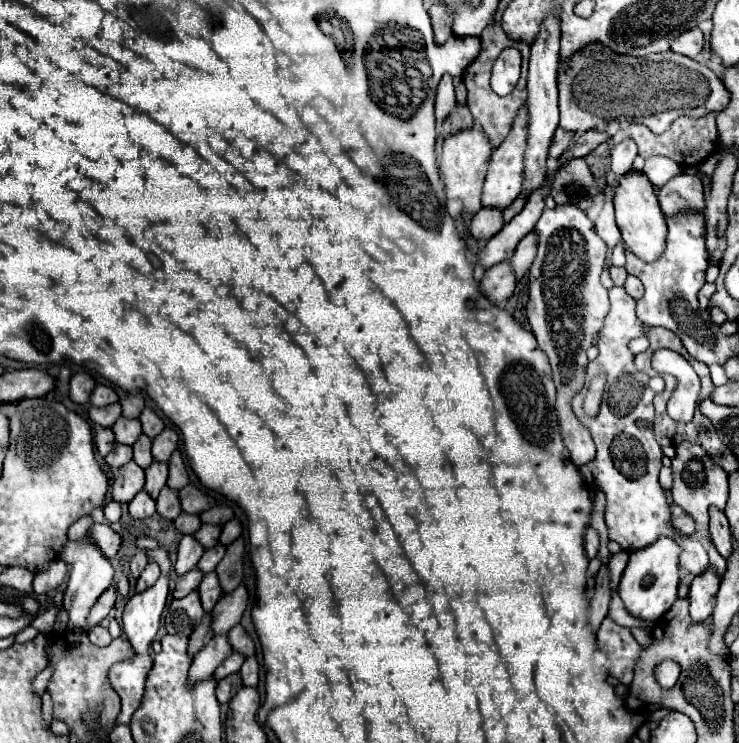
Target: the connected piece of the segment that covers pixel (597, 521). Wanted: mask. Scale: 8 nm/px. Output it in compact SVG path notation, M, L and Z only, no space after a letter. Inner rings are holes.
M596 490L594 494L594 510L592 510L592 518L590 518L590 526L598 530L600 534L600 550L598 556L602 560L602 564L608 560L610 552L608 552L608 526L604 522L604 492Z

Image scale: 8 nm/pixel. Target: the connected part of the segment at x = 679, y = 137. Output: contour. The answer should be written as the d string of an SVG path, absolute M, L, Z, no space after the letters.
M710 113L702 118L688 118L688 116L680 116L672 122L670 130L664 134L654 134L650 132L644 124L624 124L618 134L612 138L612 144L622 142L624 138L632 138L638 144L638 154L642 158L650 158L650 156L666 156L674 162L678 162L680 166L696 166L700 164L704 158L708 158L714 150L716 150L716 142L718 142L718 130L716 126L717 113Z

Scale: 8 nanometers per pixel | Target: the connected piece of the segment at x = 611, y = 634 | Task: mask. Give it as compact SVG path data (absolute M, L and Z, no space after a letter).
M604 618L596 632L600 648L604 648L612 660L610 674L618 678L624 686L632 682L636 660L642 652L642 646L634 640L632 632L620 624L616 624L612 618Z

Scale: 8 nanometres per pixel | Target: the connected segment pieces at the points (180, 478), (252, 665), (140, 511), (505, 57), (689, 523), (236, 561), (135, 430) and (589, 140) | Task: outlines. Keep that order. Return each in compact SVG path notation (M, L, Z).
M178 450L170 456L170 460L168 460L168 470L170 470L168 482L166 482L168 488L180 490L180 488L184 488L184 486L190 482L190 480L188 480L188 472L186 472L186 464L184 464L182 454L180 454Z
M254 656L246 658L246 662L242 664L238 674L240 674L244 686L256 686L258 684L258 662L256 662L256 658Z
M142 490L138 492L132 502L128 504L128 514L134 518L134 520L142 520L142 518L150 518L156 514L156 502Z
M516 48L504 49L492 67L490 86L496 94L506 96L512 92L520 78L521 54Z
M672 506L672 524L676 530L684 532L684 534L694 534L696 530L696 522L692 520L692 516L688 516L680 506Z
M238 538L226 548L224 558L216 566L222 592L232 592L242 582L242 560L244 560L244 540Z
M120 418L120 420L116 420L116 424L112 426L112 432L114 432L114 436L116 436L116 442L118 442L118 444L132 446L132 444L138 440L138 436L142 434L140 420Z
M588 130L584 134L580 134L576 138L576 144L572 148L568 148L560 158L558 158L558 166L556 168L562 168L564 164L568 164L568 160L574 160L574 158L584 158L590 150L594 150L598 144L610 140L610 136L602 130Z

